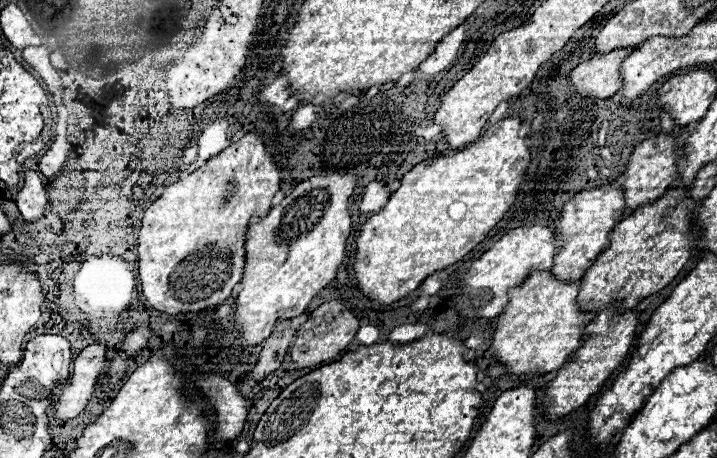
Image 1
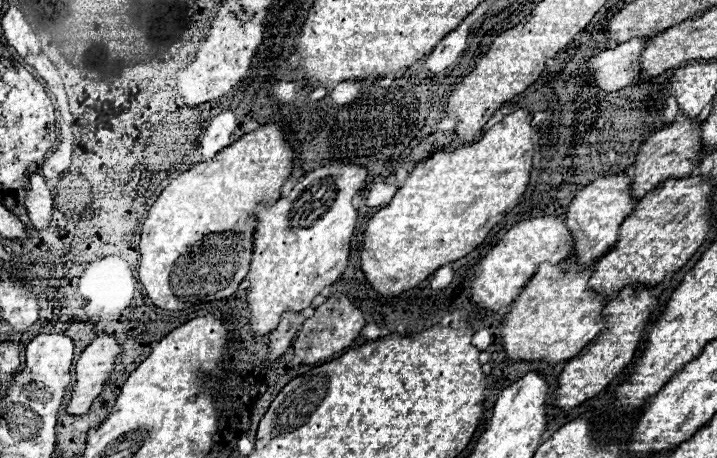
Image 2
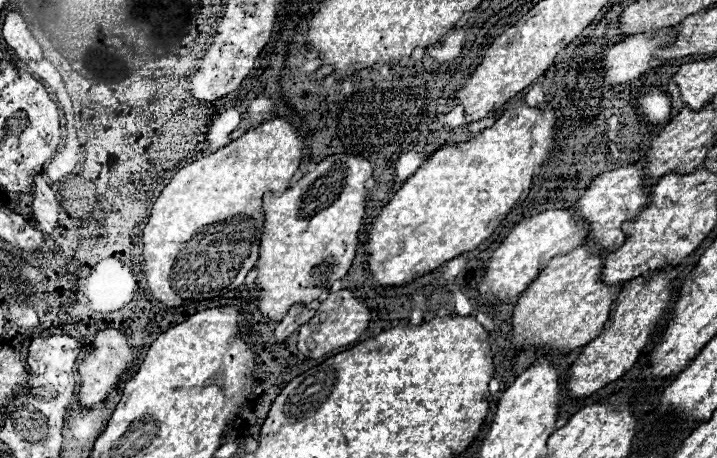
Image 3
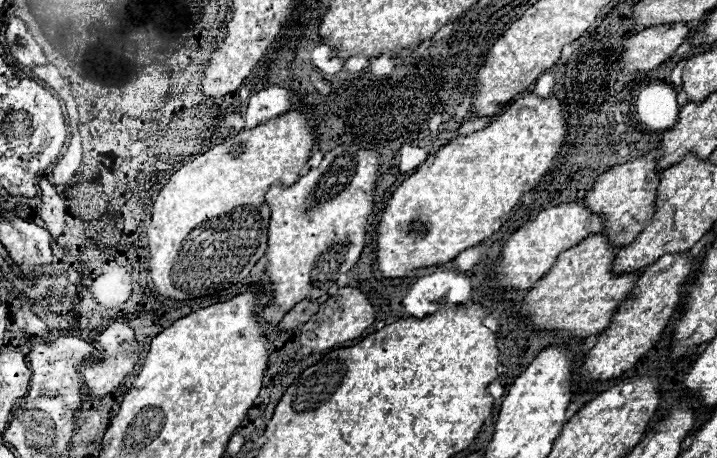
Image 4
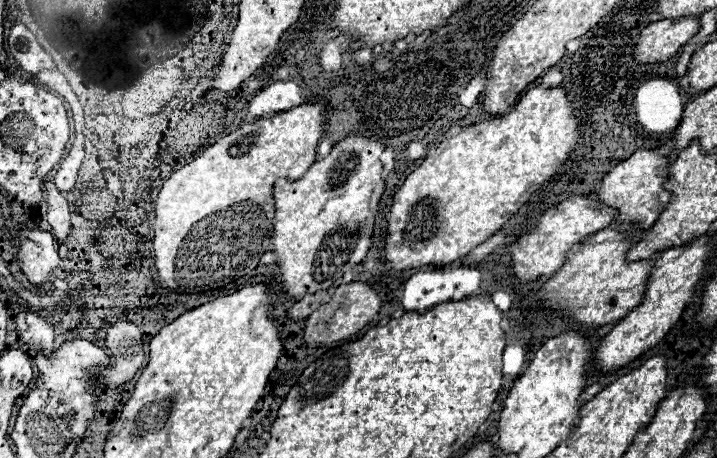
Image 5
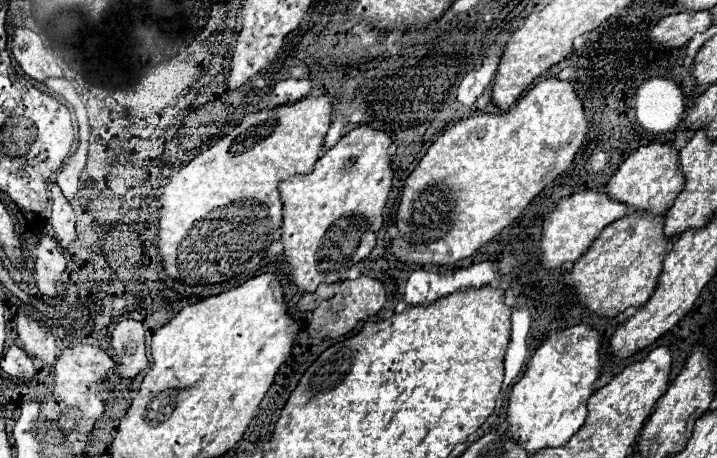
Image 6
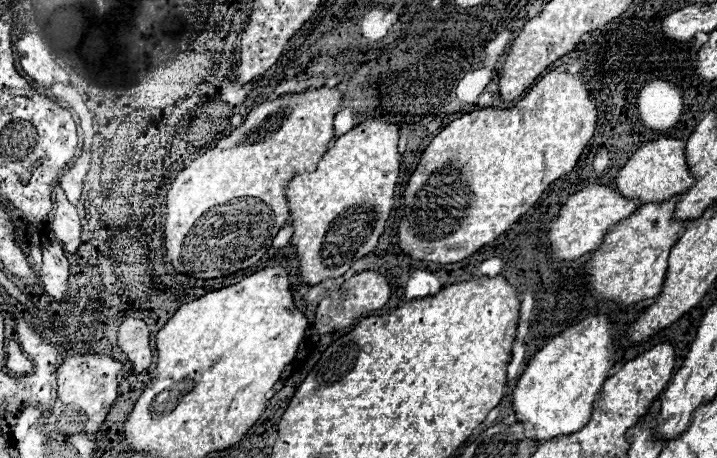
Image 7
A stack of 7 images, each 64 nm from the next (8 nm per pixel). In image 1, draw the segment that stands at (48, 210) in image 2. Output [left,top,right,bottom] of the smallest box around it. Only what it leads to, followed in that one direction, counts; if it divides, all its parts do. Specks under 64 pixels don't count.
[14,170,46,222]

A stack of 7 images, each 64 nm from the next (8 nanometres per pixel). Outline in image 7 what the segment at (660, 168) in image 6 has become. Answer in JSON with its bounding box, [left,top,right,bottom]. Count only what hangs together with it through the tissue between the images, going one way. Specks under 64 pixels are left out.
[614,138,694,204]

